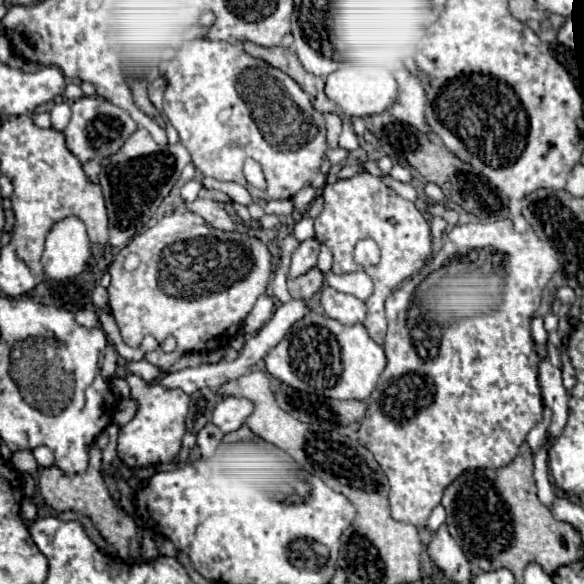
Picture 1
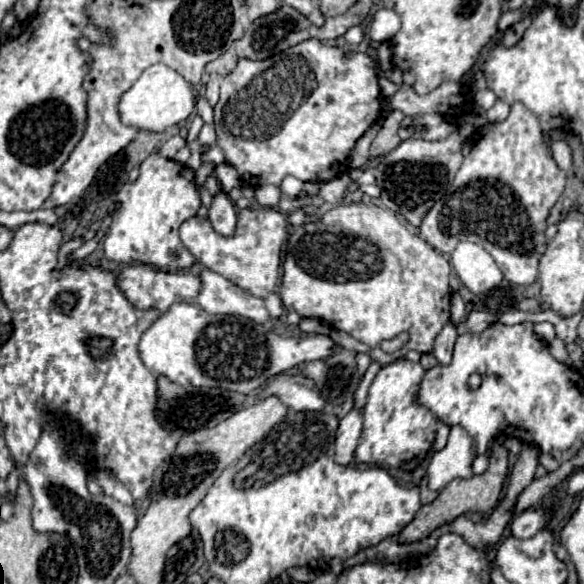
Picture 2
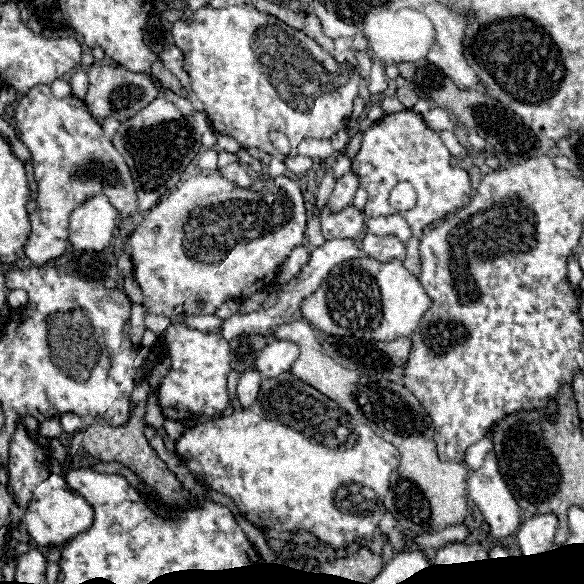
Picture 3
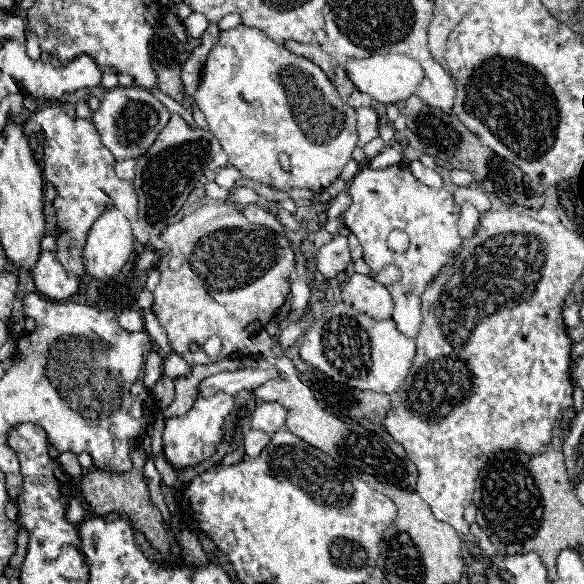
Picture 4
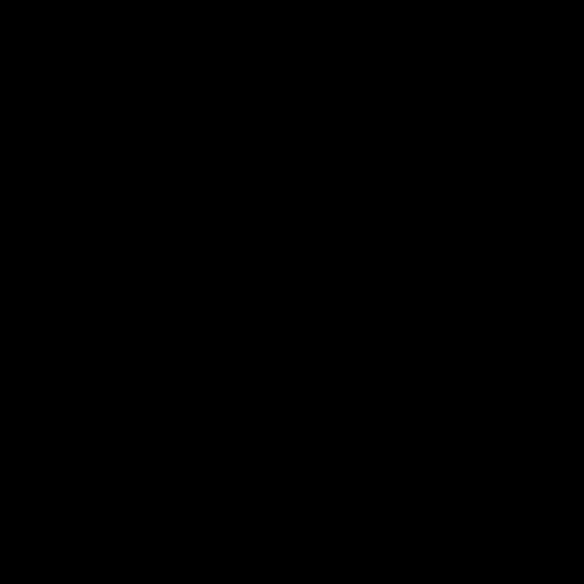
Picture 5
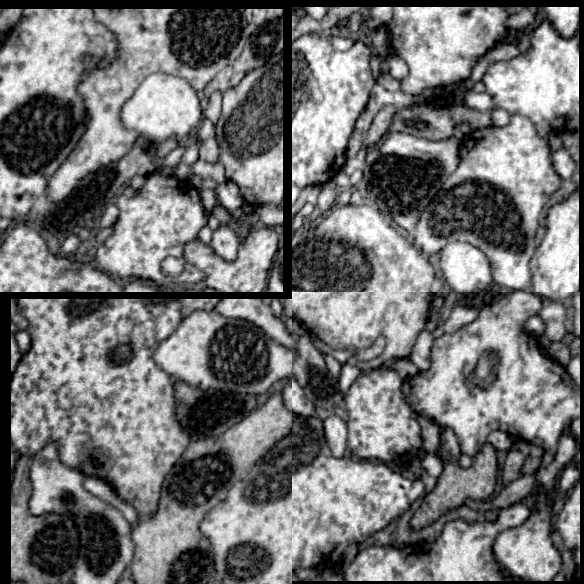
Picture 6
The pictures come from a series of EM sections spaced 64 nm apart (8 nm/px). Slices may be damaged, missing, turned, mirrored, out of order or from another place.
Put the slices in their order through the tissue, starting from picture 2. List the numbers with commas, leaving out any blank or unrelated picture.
2, 6, 3, 1, 4

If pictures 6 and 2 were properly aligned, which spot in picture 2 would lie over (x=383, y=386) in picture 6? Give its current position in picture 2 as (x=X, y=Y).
(x=408, y=379)

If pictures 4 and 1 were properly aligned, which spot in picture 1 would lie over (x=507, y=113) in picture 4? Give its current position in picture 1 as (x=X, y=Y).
(x=474, y=122)

